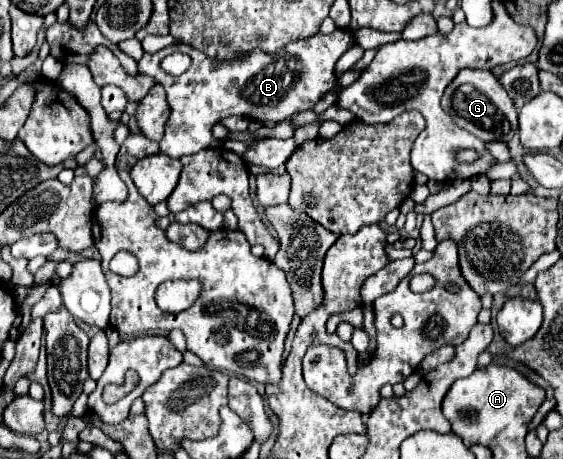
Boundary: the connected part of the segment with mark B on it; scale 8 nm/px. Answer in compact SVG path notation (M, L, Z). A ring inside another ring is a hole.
M336 30L332 34L316 34L308 40L300 40L294 44L284 46L280 52L276 54L264 54L260 50L252 50L248 54L248 58L244 60L234 60L228 64L218 66L216 70L212 68L212 62L198 52L196 48L188 46L188 44L172 44L166 46L164 50L156 52L156 54L144 54L140 58L140 74L144 76L152 76L158 84L162 84L166 88L168 94L168 106L170 106L170 118L166 122L166 134L162 138L162 146L160 152L172 158L182 158L182 156L192 156L204 148L218 148L220 142L212 136L212 126L218 124L220 120L228 118L228 116L244 116L244 118L254 118L254 120L284 120L290 114L298 112L298 110L310 110L314 108L314 104L336 86L336 76L334 76L334 64L336 60L354 44L354 36L350 30ZM172 52L184 52L192 58L192 66L188 72L184 72L182 76L168 76L162 68L160 62L166 54Z

